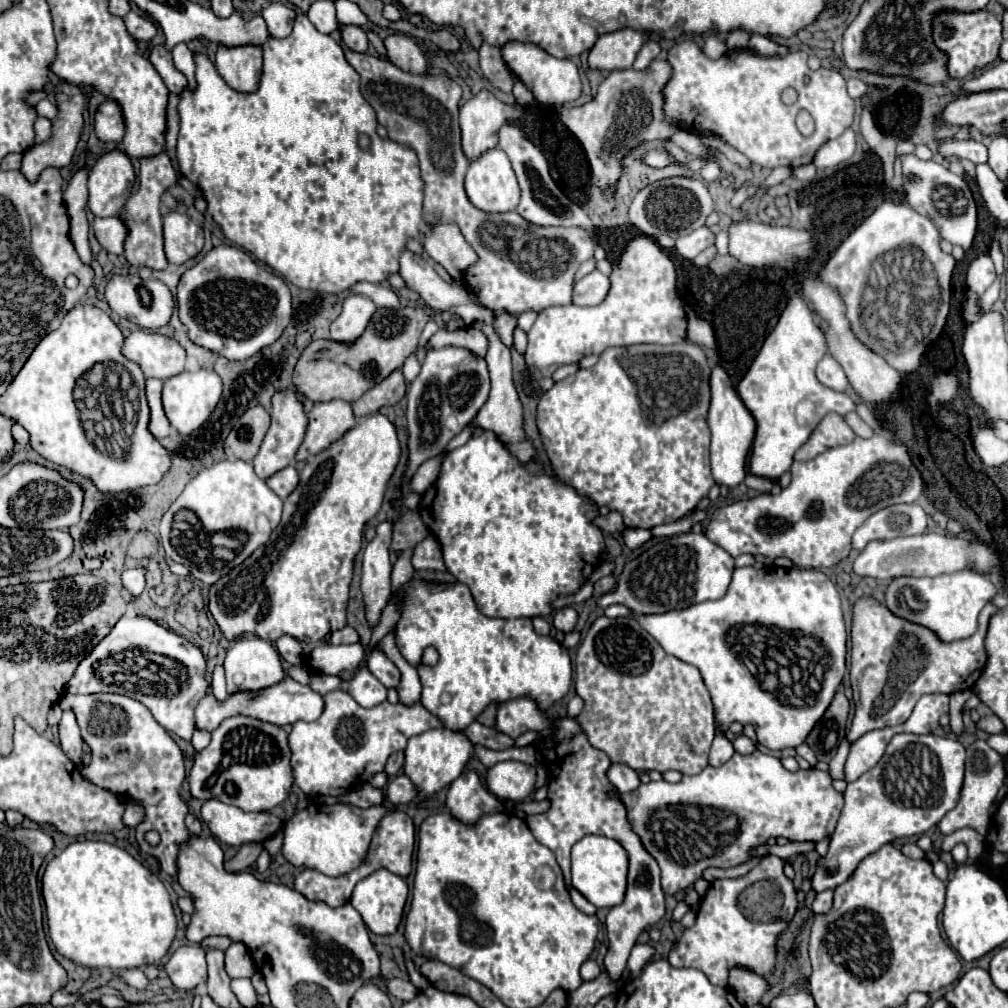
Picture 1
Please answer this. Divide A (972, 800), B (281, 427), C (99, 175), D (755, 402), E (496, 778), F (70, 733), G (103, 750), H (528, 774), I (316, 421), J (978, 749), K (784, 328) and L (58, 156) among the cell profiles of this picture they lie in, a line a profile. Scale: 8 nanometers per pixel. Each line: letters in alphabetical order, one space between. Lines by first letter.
A J
B
C
D K
E H
F
G
I
L

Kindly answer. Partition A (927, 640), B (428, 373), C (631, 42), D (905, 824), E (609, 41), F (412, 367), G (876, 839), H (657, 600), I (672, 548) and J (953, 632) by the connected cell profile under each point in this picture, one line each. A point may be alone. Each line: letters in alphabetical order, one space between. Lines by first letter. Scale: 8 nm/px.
A
B
C E
D G
F
H I
J

